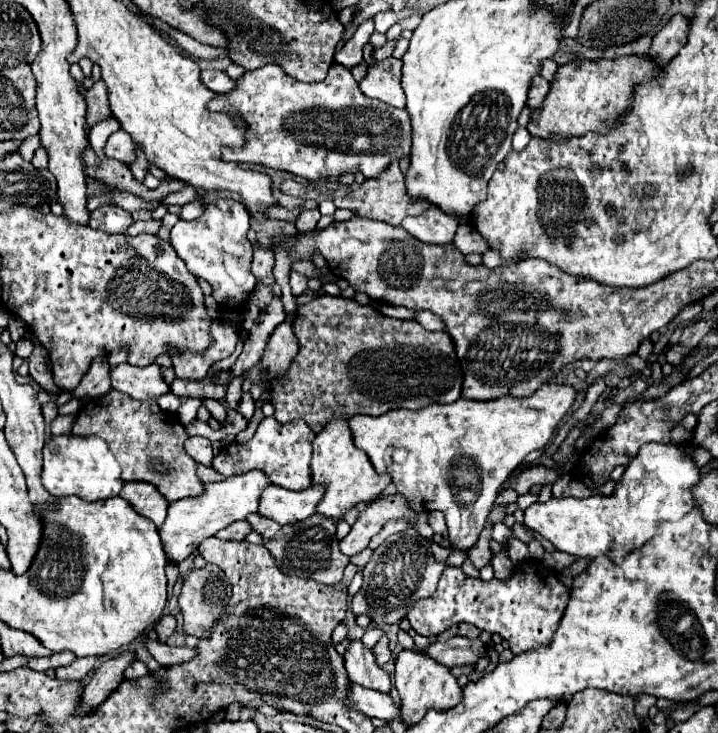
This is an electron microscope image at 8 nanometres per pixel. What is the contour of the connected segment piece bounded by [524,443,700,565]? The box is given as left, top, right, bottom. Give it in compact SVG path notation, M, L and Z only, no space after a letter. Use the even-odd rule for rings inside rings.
M672 443L668 445L644 445L642 453L630 461L626 467L620 483L616 483L616 489L612 495L590 495L586 499L550 499L546 503L532 503L524 511L524 527L540 533L544 539L548 539L558 551L568 553L576 559L596 559L600 555L608 557L612 563L620 565L622 559L640 549L648 539L652 539L658 531L658 525L662 521L678 521L686 513L690 513L696 507L696 499L692 495L692 487L700 481L700 469L694 465L692 457L684 455L684 447L676 447Z

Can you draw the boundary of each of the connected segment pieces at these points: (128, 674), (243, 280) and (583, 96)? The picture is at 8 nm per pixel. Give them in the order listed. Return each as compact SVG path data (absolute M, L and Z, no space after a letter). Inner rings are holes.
M134 661L124 669L126 679L138 679L138 677L144 677L146 673L148 673L148 669L146 669L146 665L142 661Z
M216 201L196 221L178 221L170 231L170 245L186 263L188 271L206 279L212 287L212 297L228 309L244 309L256 279L250 271L252 245L246 239L250 229L250 213L242 203Z
M618 57L614 61L600 59L574 59L558 67L556 79L550 83L550 93L538 109L532 111L528 131L532 137L562 141L566 137L576 137L586 131L606 133L618 125L622 109L630 107L632 87L654 77L660 71L648 57Z

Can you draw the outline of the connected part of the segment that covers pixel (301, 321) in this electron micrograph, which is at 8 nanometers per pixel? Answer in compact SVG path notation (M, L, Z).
M320 295L298 309L302 311L294 323L294 335L300 351L292 359L290 369L270 381L270 403L276 407L274 419L280 423L304 419L314 433L320 433L320 429L336 417L352 417L360 413L382 415L398 407L422 409L432 403L454 403L460 399L460 361L446 331L432 333L416 321L386 317L368 305L330 295Z

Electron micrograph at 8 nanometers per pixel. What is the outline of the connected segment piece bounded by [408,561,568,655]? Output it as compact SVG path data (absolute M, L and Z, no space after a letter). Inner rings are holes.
M530 561L526 569L514 569L512 577L504 583L492 579L472 579L462 573L460 567L446 567L434 597L418 601L408 613L408 621L418 635L438 637L446 629L468 623L480 631L498 633L510 643L514 655L538 649L540 645L550 645L558 629L558 621L568 605L568 589L560 583L558 575L538 561Z

